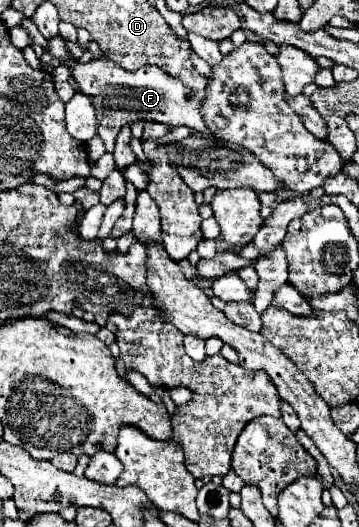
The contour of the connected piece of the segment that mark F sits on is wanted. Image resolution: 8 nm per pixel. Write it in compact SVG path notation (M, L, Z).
M61 34L49 40L49 54L59 60L59 64L65 64L71 68L71 74L77 82L79 92L91 98L95 110L97 110L97 120L99 126L105 126L109 130L97 130L101 140L105 142L105 150L113 152L115 138L121 130L121 126L135 122L135 120L153 120L153 122L163 122L171 128L175 126L189 126L195 132L209 132L203 124L203 118L199 114L199 102L205 96L203 92L193 92L187 90L183 82L167 74L165 70L157 66L145 66L135 72L125 72L119 68L115 62L111 62L107 56L89 60L89 62L79 62L71 50L67 48L69 40L65 40Z

